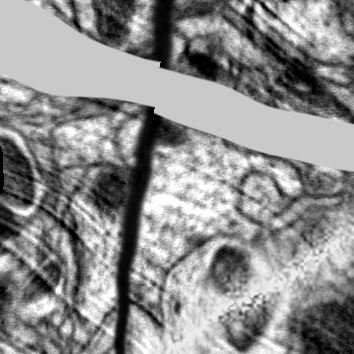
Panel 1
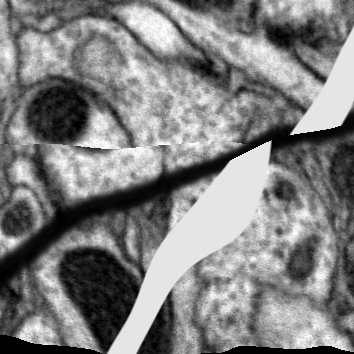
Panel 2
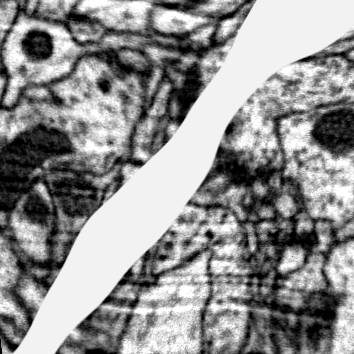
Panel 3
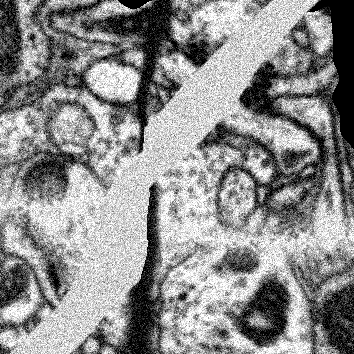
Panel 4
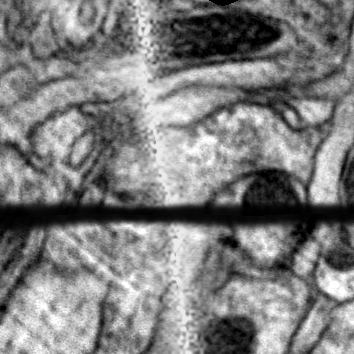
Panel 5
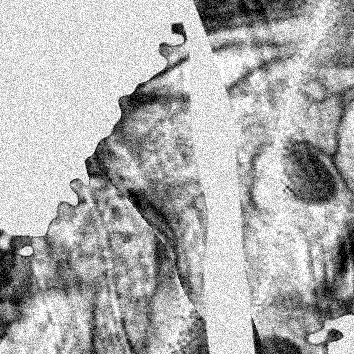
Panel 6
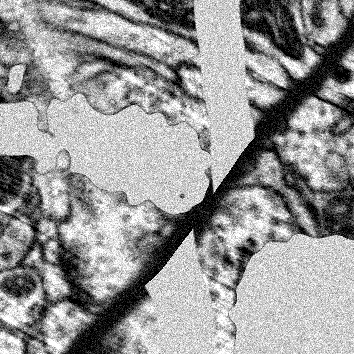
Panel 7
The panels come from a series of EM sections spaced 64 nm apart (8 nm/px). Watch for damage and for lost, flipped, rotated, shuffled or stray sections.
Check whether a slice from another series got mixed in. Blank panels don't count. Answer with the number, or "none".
none

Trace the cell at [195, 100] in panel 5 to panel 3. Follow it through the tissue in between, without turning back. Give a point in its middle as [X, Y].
[36, 51]

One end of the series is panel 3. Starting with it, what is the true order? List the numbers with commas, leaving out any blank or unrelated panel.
3, 7, 5, 6, 2, 4, 1

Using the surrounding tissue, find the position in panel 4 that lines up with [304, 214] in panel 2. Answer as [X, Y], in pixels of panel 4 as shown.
[259, 272]

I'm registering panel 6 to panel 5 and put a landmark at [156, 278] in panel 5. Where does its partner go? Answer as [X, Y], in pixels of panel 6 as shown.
[147, 279]

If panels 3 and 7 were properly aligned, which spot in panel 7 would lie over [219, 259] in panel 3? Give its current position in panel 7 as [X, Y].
[223, 254]

